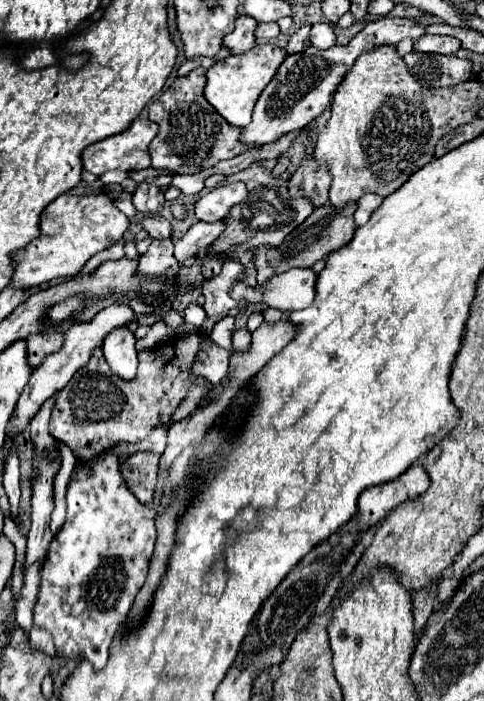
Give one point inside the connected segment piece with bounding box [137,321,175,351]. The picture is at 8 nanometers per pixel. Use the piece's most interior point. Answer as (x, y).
(159, 333)

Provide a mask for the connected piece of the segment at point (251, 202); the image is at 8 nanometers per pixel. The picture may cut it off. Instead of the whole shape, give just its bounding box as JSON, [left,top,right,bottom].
[213,165,313,285]

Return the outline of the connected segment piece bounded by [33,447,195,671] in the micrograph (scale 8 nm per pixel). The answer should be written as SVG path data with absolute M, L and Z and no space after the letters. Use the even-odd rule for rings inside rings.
M187 447L179 455L179 459L175 459L175 463L169 471L169 477L167 477L165 492L160 492L158 504L153 509L145 507L131 495L129 487L125 485L121 473L119 473L119 457L117 455L97 457L91 465L93 471L89 471L89 473L77 471L71 477L69 487L67 487L67 519L49 545L49 551L47 551L47 557L45 557L43 569L41 569L37 601L33 607L33 623L53 635L59 657L75 661L75 663L89 661L95 667L95 671L101 671L107 665L111 641L117 635L117 631L125 625L125 619L133 605L133 599L139 593L139 589L143 587L145 577L147 577L149 561L151 561L155 539L157 539L153 517L157 513L161 513L167 507L167 503L171 501L169 489L173 489L175 483L179 483L179 479L185 475L187 467L191 467L191 463L189 463L191 455L195 455L195 449Z

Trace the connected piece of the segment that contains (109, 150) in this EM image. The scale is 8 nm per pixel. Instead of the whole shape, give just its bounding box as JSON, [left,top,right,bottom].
[83,119,157,177]

